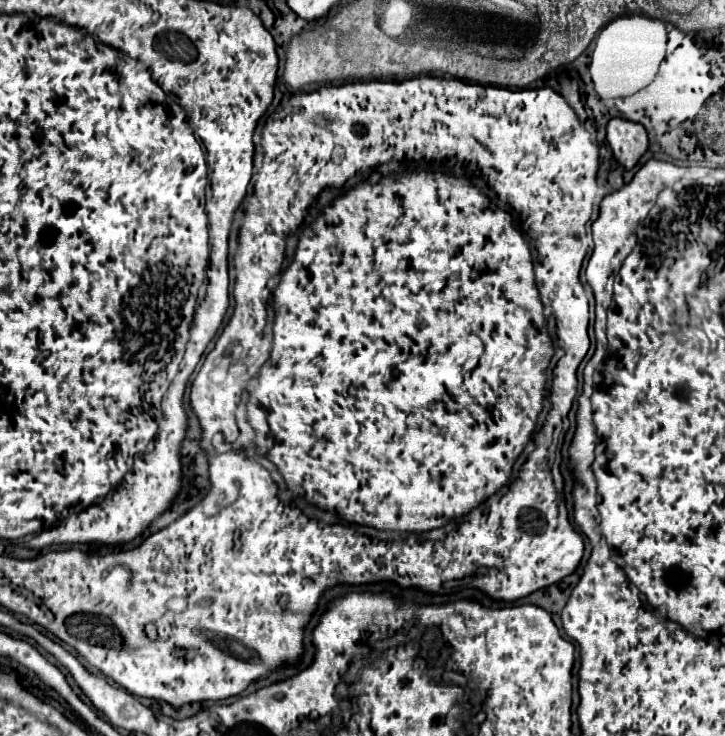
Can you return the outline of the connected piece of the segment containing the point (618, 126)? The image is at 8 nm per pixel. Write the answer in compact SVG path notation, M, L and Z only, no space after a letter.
M610 119L606 139L618 163L626 169L632 169L648 149L646 129L640 123L626 119Z

